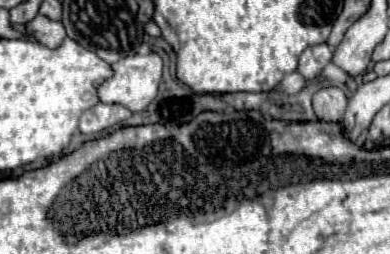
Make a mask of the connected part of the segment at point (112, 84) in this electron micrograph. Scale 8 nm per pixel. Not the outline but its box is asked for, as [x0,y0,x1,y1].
[97,53,163,111]

